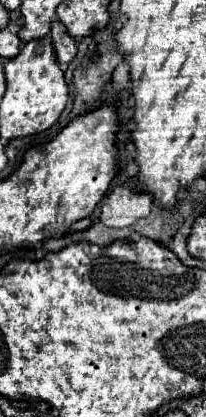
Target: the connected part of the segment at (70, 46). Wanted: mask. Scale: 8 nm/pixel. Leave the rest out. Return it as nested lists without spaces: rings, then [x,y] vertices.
[[[55,20],[51,24],[51,40],[53,40],[55,54],[57,54],[59,62],[71,62],[75,58],[77,44],[75,44],[75,40],[69,36],[67,28],[59,20]]]

